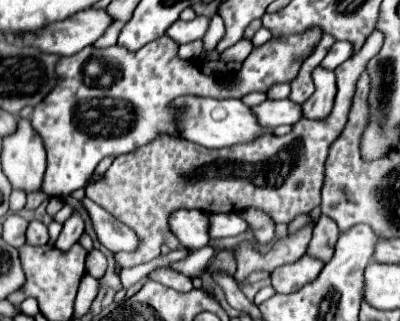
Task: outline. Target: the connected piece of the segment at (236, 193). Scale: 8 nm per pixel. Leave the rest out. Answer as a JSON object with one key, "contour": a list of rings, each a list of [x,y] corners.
{"contour":[[[372,32],[372,36],[366,40],[364,48],[360,50],[360,56],[356,56],[356,60],[348,58],[344,64],[340,64],[340,66],[334,70],[334,72],[336,72],[336,84],[338,84],[340,88],[338,88],[338,94],[336,94],[334,110],[332,110],[332,114],[328,116],[328,120],[324,120],[324,122],[316,122],[316,120],[300,120],[298,124],[292,126],[292,132],[288,132],[288,134],[284,134],[284,136],[264,134],[264,136],[254,138],[252,142],[244,142],[244,144],[236,144],[236,146],[228,146],[228,148],[218,148],[218,150],[200,148],[198,144],[188,144],[186,140],[180,140],[180,138],[170,136],[170,134],[158,134],[152,142],[144,144],[142,148],[136,148],[136,150],[132,150],[132,152],[128,152],[128,154],[120,154],[120,156],[116,156],[116,160],[112,162],[112,166],[110,166],[108,172],[106,172],[106,178],[100,180],[100,182],[96,182],[96,184],[86,186],[86,196],[88,196],[90,200],[94,200],[98,206],[106,208],[106,210],[108,210],[112,216],[116,216],[120,222],[128,224],[128,226],[130,226],[132,230],[136,230],[136,234],[142,238],[142,244],[140,244],[140,248],[138,248],[136,252],[132,252],[132,254],[128,254],[128,252],[120,252],[120,254],[116,254],[118,264],[120,264],[122,268],[132,268],[132,266],[138,266],[138,264],[150,262],[152,258],[156,258],[156,256],[160,254],[160,246],[162,246],[162,244],[168,244],[172,250],[176,250],[176,248],[178,248],[176,238],[168,232],[168,212],[174,212],[174,210],[180,210],[180,208],[206,208],[206,212],[230,212],[230,210],[232,210],[232,212],[242,212],[242,210],[246,210],[246,208],[250,208],[250,206],[256,206],[256,208],[264,208],[266,212],[270,212],[272,218],[274,218],[278,224],[288,224],[288,222],[290,222],[294,216],[298,216],[300,212],[310,212],[310,210],[314,210],[316,206],[320,206],[320,188],[322,188],[322,184],[324,184],[324,160],[326,160],[326,156],[328,156],[328,148],[330,148],[332,140],[336,140],[336,136],[338,136],[338,134],[342,132],[342,128],[344,128],[344,120],[346,120],[346,116],[348,116],[348,108],[350,108],[350,102],[352,102],[354,84],[356,84],[358,76],[364,72],[364,64],[366,64],[366,62],[376,54],[376,50],[380,50],[380,40],[384,40],[384,36],[380,36],[380,32]]]}

